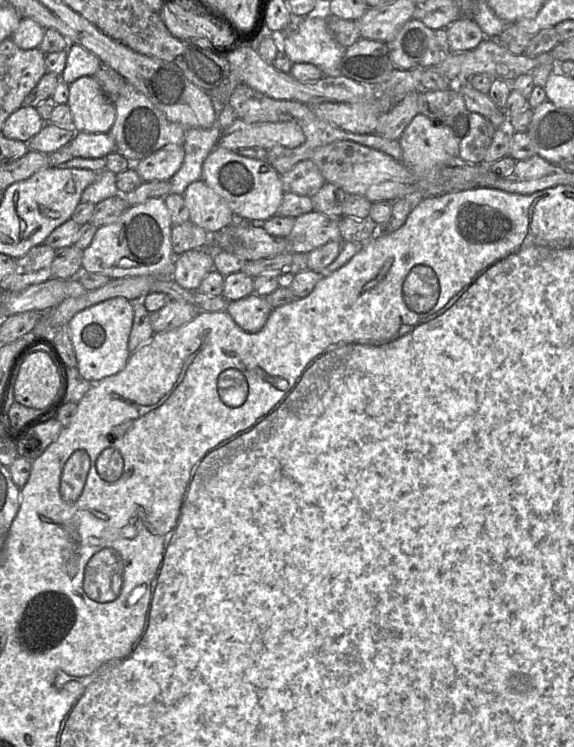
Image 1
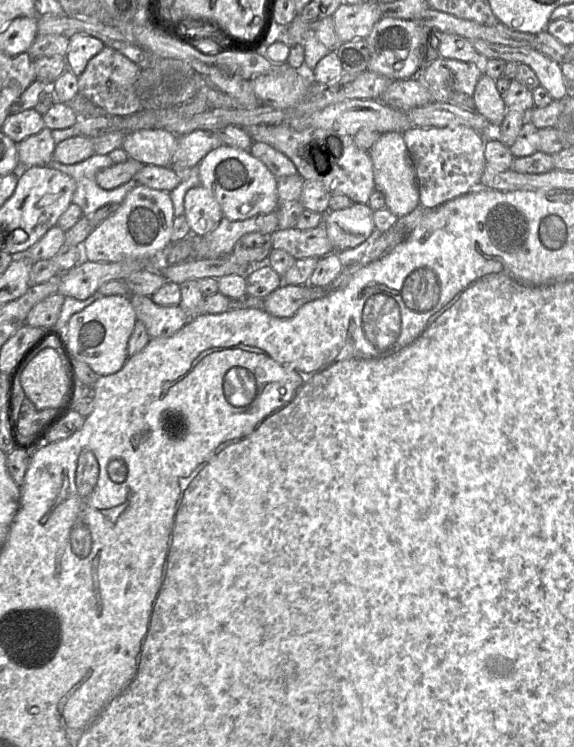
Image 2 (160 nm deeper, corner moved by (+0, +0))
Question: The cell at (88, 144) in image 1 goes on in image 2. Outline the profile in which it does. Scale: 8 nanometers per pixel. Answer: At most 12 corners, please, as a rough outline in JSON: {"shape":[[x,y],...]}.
{"shape":[[166,129],[128,133],[122,144],[143,164],[170,166],[179,136]]}

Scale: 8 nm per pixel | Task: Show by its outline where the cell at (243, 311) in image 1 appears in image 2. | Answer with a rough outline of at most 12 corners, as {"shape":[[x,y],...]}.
{"shape":[[281,285],[264,310],[290,318],[310,301],[309,286]]}

